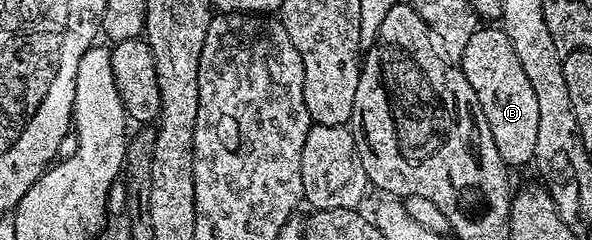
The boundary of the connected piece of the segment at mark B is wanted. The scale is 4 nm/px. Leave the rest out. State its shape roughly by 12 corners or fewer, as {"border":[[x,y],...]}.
{"border":[[500,27],[460,68],[502,162],[529,166],[540,107]]}

